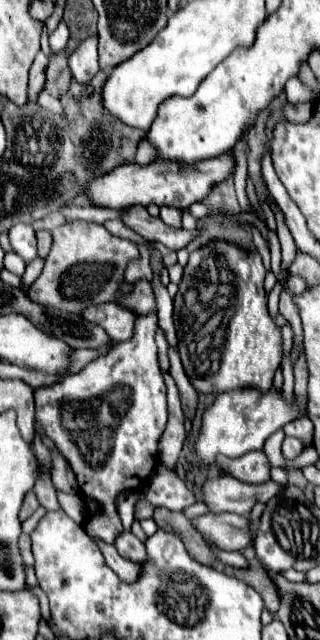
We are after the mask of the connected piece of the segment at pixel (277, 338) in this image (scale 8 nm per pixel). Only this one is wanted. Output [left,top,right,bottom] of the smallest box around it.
[175,240,283,394]

